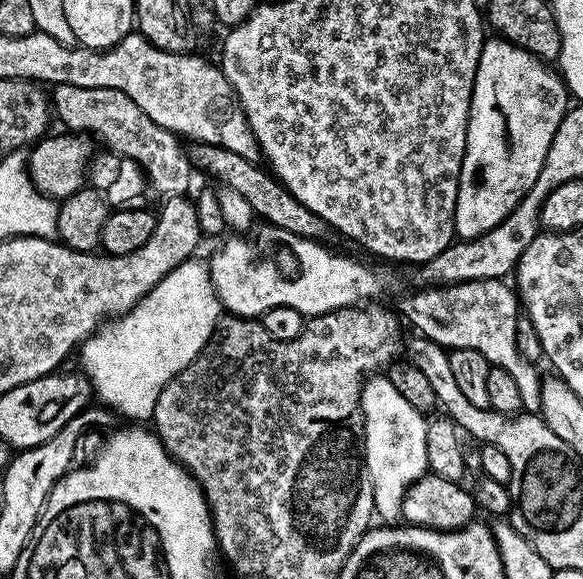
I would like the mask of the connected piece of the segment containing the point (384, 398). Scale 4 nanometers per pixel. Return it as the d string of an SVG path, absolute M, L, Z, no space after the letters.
M385 375L370 376L361 386L361 416L365 418L363 452L373 488L373 507L382 522L393 523L402 516L401 500L429 468L427 417L407 403Z

